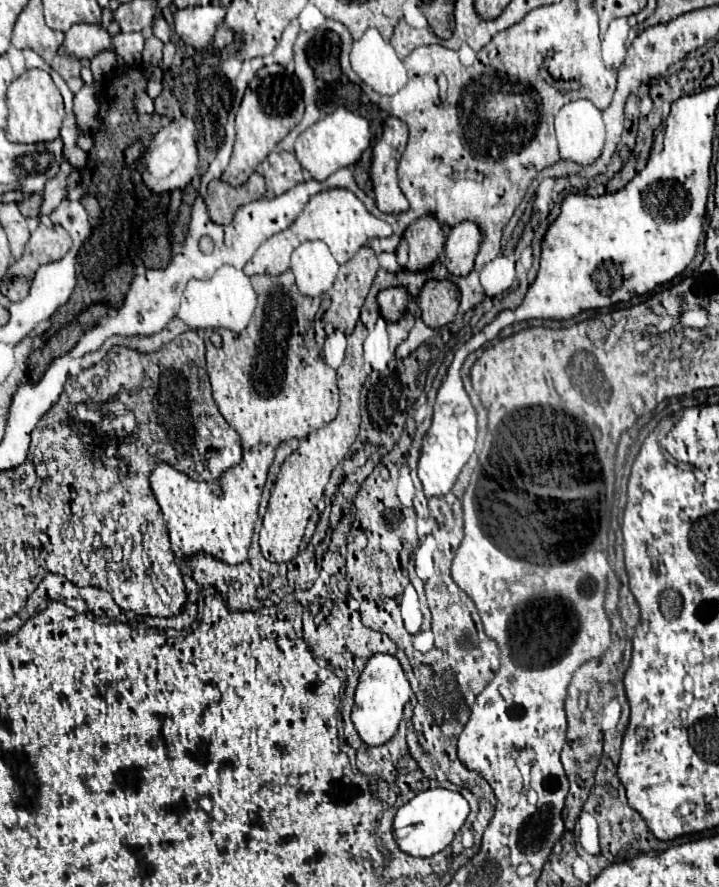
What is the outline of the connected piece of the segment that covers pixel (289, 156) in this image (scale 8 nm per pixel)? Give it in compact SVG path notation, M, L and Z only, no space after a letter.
M270 152L266 160L260 164L258 172L266 178L268 198L280 196L286 190L294 188L296 184L304 182L302 168L292 152Z

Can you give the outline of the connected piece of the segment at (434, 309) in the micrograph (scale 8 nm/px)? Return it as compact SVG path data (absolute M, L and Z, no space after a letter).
M428 280L420 290L422 320L430 328L442 328L454 320L460 290L450 280Z

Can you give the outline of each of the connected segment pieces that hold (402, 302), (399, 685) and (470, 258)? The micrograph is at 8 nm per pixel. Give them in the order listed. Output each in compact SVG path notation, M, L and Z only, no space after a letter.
M392 286L378 292L378 306L384 320L396 322L398 318L402 318L402 314L406 314L408 290L404 286Z
M374 654L366 662L364 672L360 674L360 682L356 688L356 706L352 710L352 722L360 738L368 746L378 746L382 742L388 742L398 732L402 710L410 702L410 696L412 688L398 658L392 654Z
M466 220L454 226L444 246L444 264L448 272L454 276L466 276L474 268L480 242L482 242L482 232L474 222Z

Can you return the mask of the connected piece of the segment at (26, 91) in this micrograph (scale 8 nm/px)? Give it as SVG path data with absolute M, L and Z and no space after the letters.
M26 70L8 86L8 126L6 136L10 142L50 142L58 138L60 126L64 120L64 104L58 88L54 86L52 78L44 70Z

